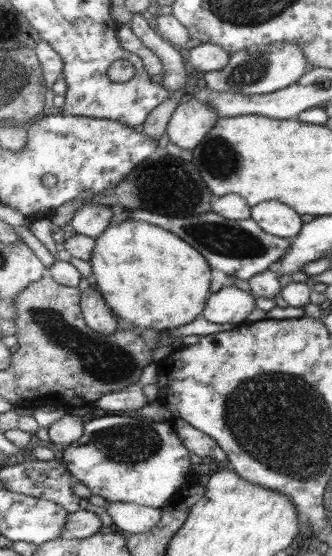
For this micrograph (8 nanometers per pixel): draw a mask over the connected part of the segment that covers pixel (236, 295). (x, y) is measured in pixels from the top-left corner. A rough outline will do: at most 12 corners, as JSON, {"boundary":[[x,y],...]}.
{"boundary":[[235,285],[212,293],[203,315],[210,323],[241,325],[258,308]]}

